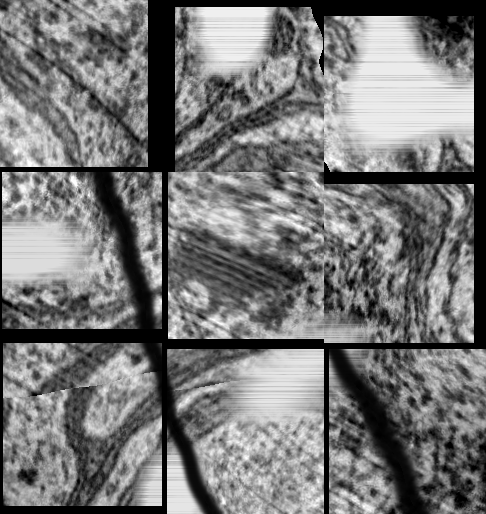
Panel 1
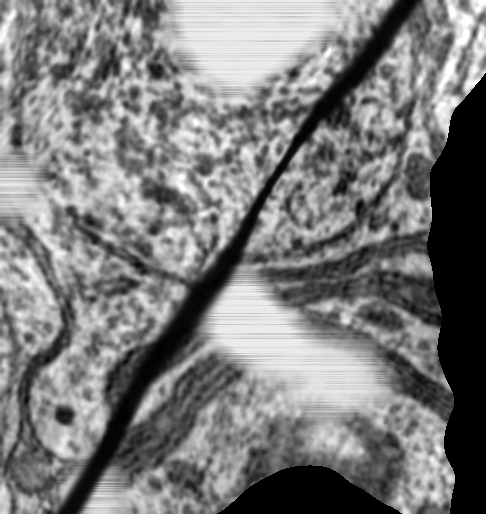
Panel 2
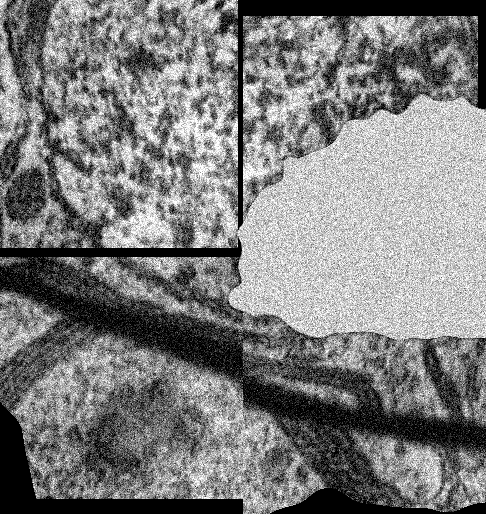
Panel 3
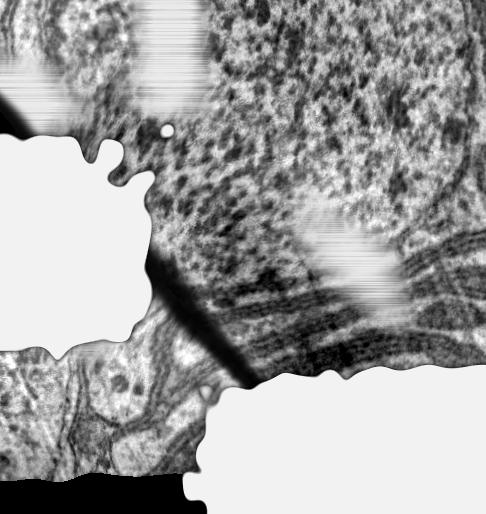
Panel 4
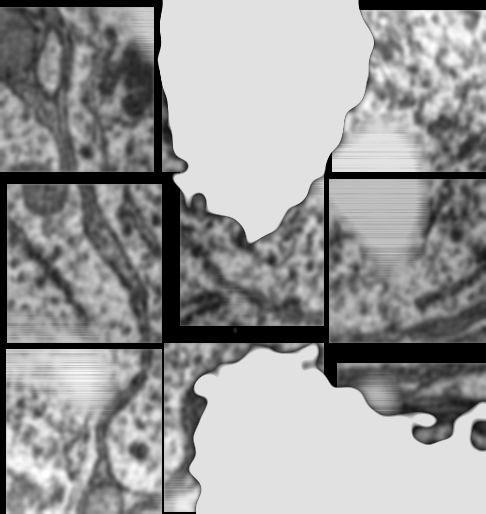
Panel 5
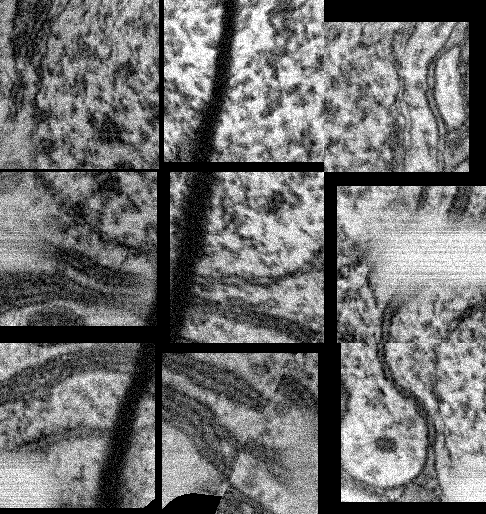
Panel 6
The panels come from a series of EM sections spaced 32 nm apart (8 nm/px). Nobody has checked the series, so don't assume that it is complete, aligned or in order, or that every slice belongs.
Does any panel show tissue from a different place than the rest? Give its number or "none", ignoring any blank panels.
none

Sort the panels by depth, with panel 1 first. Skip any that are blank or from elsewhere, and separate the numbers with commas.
1, 5, 3, 2, 6, 4

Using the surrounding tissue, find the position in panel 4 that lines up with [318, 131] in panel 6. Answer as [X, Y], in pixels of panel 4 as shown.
[143, 122]

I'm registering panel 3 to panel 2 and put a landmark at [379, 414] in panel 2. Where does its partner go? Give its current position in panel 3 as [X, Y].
[90, 388]

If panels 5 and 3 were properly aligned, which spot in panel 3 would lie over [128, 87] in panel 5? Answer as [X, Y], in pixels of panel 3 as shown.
[450, 56]

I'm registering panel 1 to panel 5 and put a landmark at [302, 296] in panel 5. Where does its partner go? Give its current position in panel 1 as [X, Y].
[89, 292]

